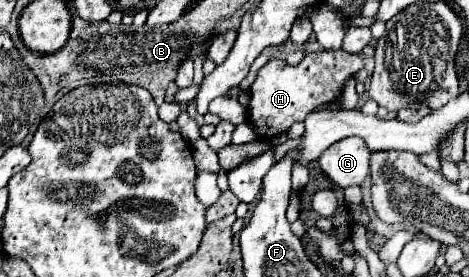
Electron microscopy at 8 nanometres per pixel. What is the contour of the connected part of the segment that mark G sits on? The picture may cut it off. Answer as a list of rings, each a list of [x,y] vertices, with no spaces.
[[[360,137],[340,139],[318,159],[320,169],[342,189],[360,185],[370,171],[370,149]]]

